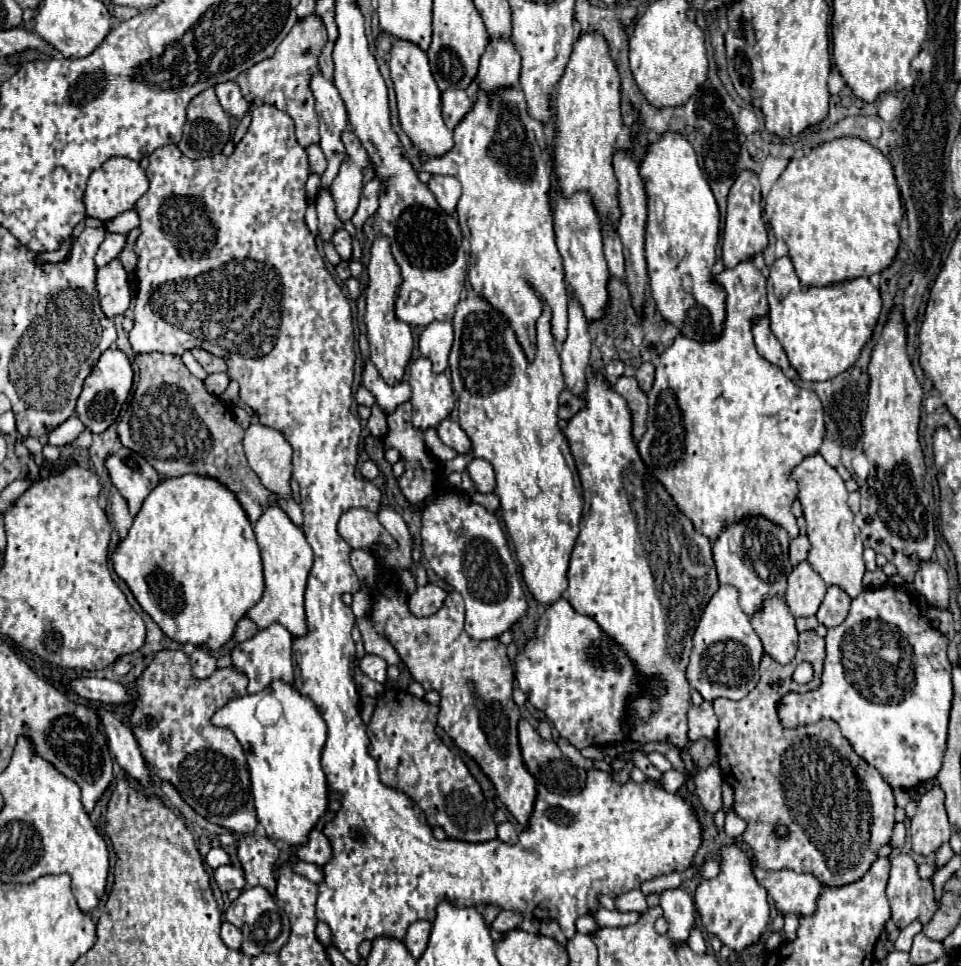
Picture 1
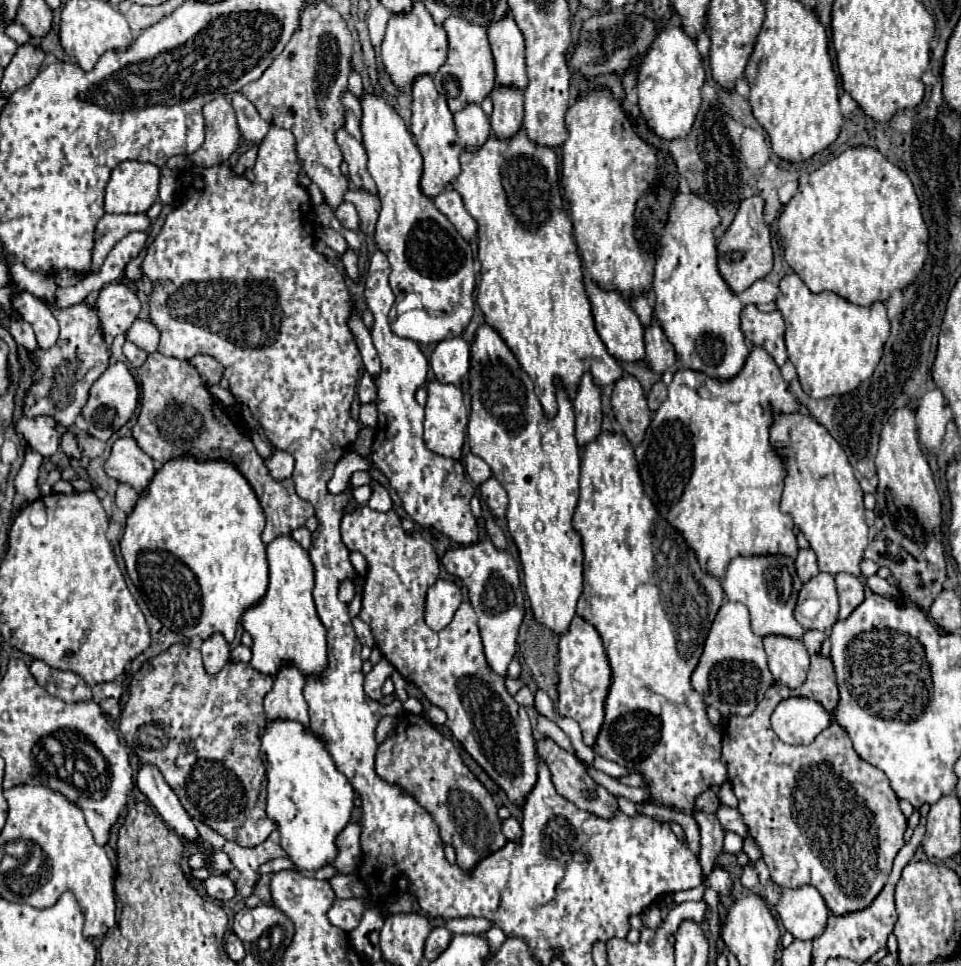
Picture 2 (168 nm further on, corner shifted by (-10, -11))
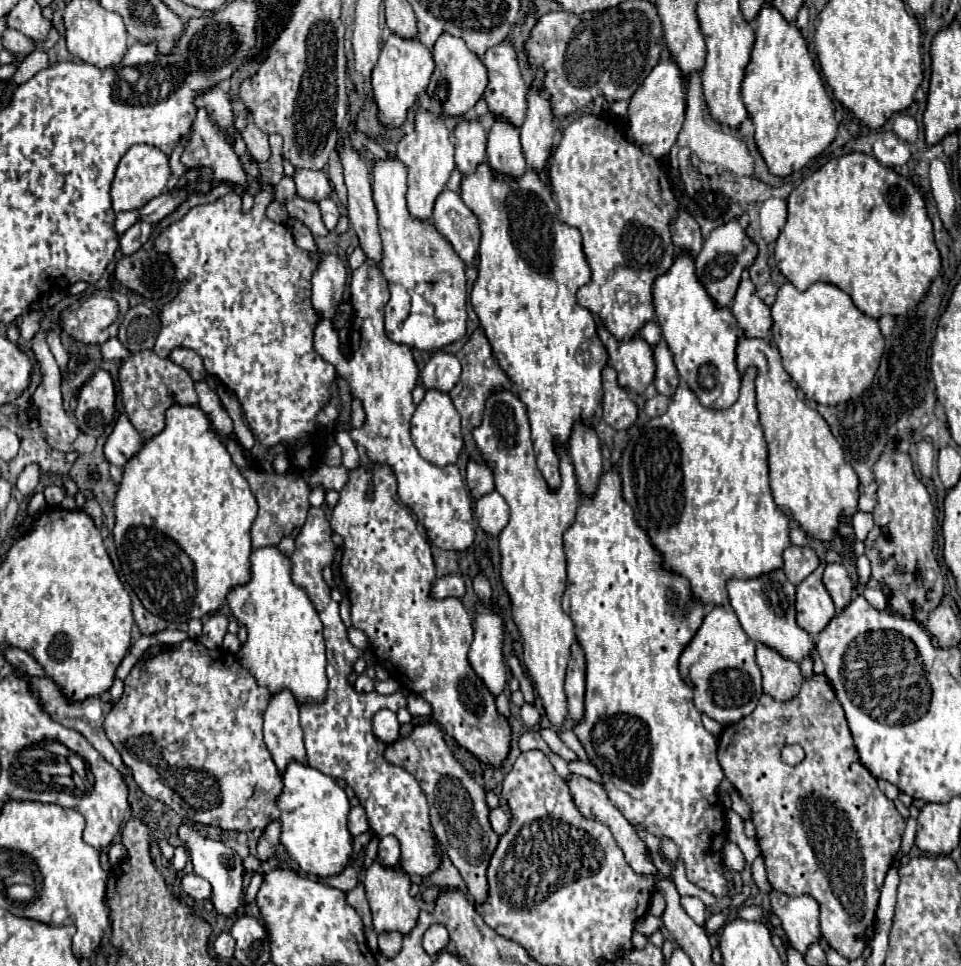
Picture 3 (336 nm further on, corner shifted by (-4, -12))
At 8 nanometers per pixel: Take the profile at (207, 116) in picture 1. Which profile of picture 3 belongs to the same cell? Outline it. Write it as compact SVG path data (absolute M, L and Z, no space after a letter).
M200 109L194 119L194 133L182 155L182 163L186 167L212 167L216 181L226 181L240 189L248 189L250 185L240 159L226 143L224 133L220 133L220 129L216 129L216 125L210 121L208 113L204 113L204 109Z

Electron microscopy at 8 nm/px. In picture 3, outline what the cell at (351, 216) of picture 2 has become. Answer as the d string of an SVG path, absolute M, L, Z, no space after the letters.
M322 199L320 203L320 213L322 213L322 221L324 221L324 227L328 229L328 231L334 231L334 227L336 227L336 223L338 223L338 219L340 219L340 207L336 205L336 201L334 199Z

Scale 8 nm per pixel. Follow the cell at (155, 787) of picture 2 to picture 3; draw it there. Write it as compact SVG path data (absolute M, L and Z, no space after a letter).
M180 825L178 835L184 841L184 845L188 847L188 853L190 853L192 865L194 865L194 873L204 877L212 885L210 901L214 905L214 911L222 917L232 917L238 911L240 903L242 903L242 877L244 877L242 857L236 851L232 851L230 847L226 847L224 843L198 835L188 825Z

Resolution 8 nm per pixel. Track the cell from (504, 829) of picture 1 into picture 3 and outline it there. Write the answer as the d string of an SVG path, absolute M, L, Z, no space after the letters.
M496 807L490 811L490 825L498 835L504 835L510 827L510 815L506 811L502 811L500 807Z

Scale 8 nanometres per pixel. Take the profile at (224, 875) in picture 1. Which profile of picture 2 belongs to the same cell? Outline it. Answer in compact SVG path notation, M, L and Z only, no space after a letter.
M216 874L216 876L210 876L208 880L204 880L204 886L206 886L206 892L222 902L226 900L232 900L238 890L236 890L236 882L230 880L226 874Z

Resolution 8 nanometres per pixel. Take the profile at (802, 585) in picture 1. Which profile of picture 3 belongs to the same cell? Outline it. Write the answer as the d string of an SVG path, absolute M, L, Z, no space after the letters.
M824 563L796 587L798 625L810 635L818 635L836 615L834 603L822 583Z

